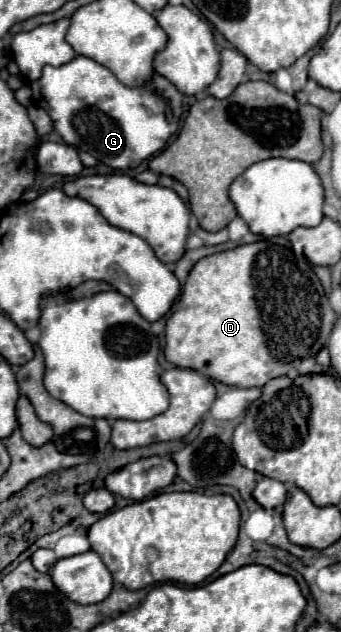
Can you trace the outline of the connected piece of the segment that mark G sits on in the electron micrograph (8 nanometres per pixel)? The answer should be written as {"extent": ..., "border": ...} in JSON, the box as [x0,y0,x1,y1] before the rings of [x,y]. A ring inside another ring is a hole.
{"extent":[31,56,183,170],"border":[[[77,56],[71,62],[63,66],[45,66],[43,74],[39,80],[31,84],[33,90],[33,102],[37,106],[43,106],[51,120],[55,130],[63,136],[63,140],[77,150],[89,152],[95,156],[99,162],[115,168],[115,170],[129,170],[137,168],[145,158],[161,152],[167,144],[167,140],[179,130],[179,118],[183,110],[183,94],[163,76],[155,74],[149,88],[129,88],[121,84],[111,70],[101,66],[99,62],[87,58],[87,56]]]}

